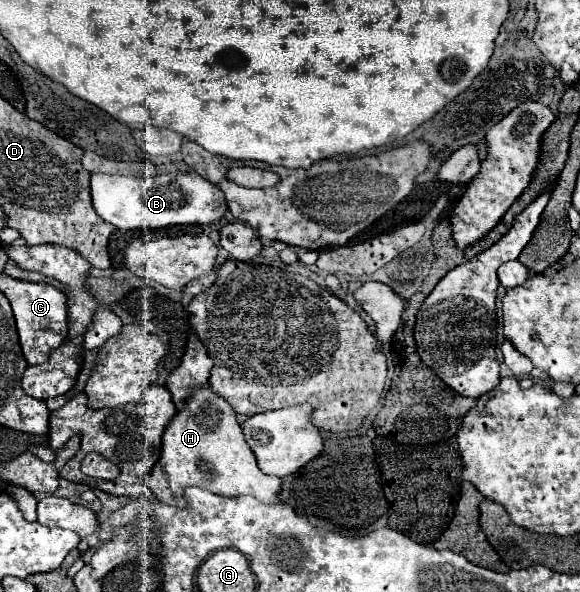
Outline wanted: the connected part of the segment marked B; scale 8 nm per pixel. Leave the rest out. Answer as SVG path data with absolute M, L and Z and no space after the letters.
M195 171L163 173L149 179L93 173L91 197L97 215L121 231L161 229L171 225L209 225L223 219L227 213L223 191Z

